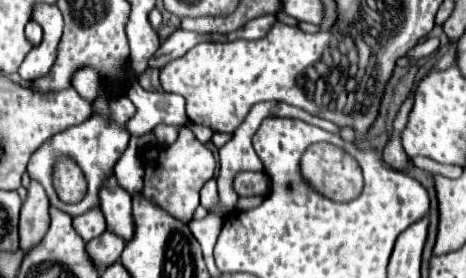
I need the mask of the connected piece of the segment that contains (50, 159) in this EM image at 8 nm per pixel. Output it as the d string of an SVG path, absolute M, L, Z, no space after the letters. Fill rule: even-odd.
M111 100L111 102L109 102L109 114L107 114L107 116L105 116L105 114L93 114L93 116L87 118L85 122L81 122L81 124L77 124L77 126L71 126L71 128L67 128L67 130L55 134L53 138L49 138L49 140L31 156L29 166L27 166L27 172L29 172L31 178L39 180L39 182L45 186L47 196L49 196L49 200L51 200L51 206L55 206L55 208L59 208L59 210L63 210L63 212L67 212L67 214L71 214L71 216L77 216L77 214L83 214L85 210L89 210L89 208L93 208L93 206L99 204L99 200L97 200L99 186L101 186L101 182L105 180L105 176L113 170L117 158L125 152L127 142L129 142L129 138L131 138L131 134L127 132L125 124L133 118L133 114L135 114L135 106L133 106L131 100ZM59 156L71 156L73 162L75 162L75 164L83 170L83 174L85 174L85 180L87 180L87 194L85 194L85 198L83 198L81 202L77 202L77 204L65 204L63 200L59 200L59 196L57 196L57 192L55 192L55 188L53 188L53 184L51 184L51 172L53 172L53 166L55 166L55 162L57 162Z

